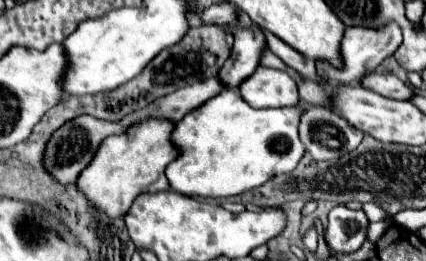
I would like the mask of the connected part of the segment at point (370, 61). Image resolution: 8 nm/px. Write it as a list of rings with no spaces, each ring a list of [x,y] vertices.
[[[388,23],[384,29],[366,29],[366,27],[346,27],[344,39],[340,43],[342,67],[332,67],[330,63],[322,63],[322,75],[328,75],[334,83],[354,85],[362,79],[362,75],[370,75],[386,57],[390,57],[402,41],[400,27],[396,23]]]

